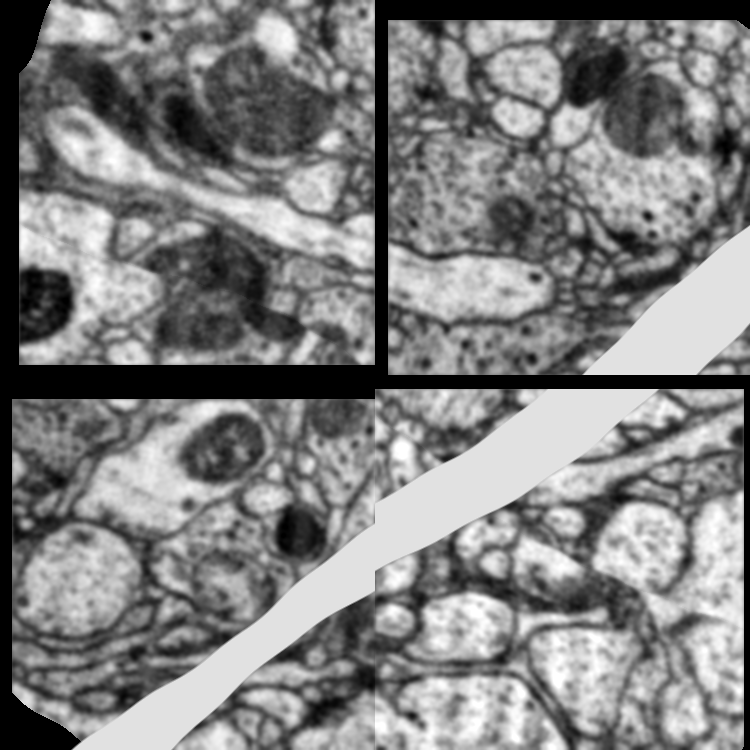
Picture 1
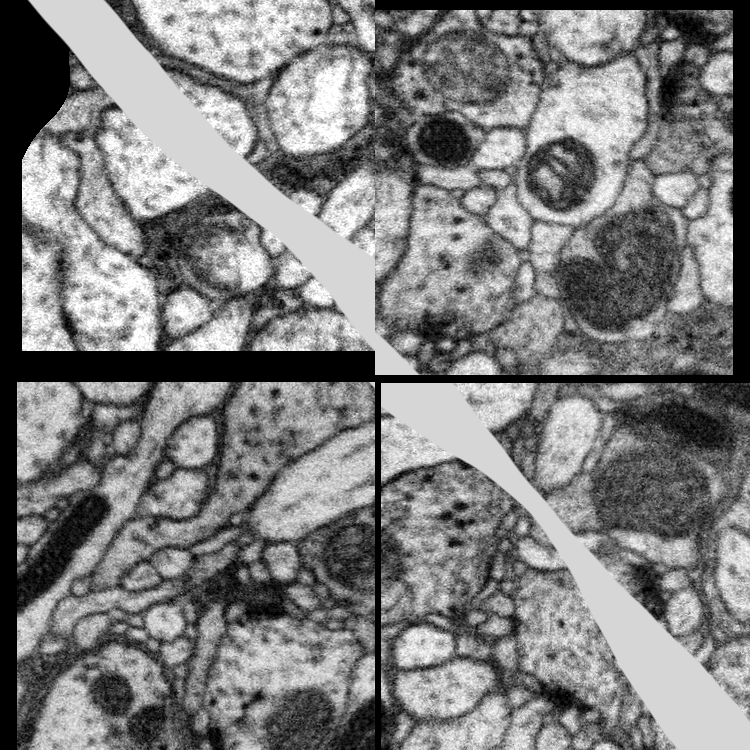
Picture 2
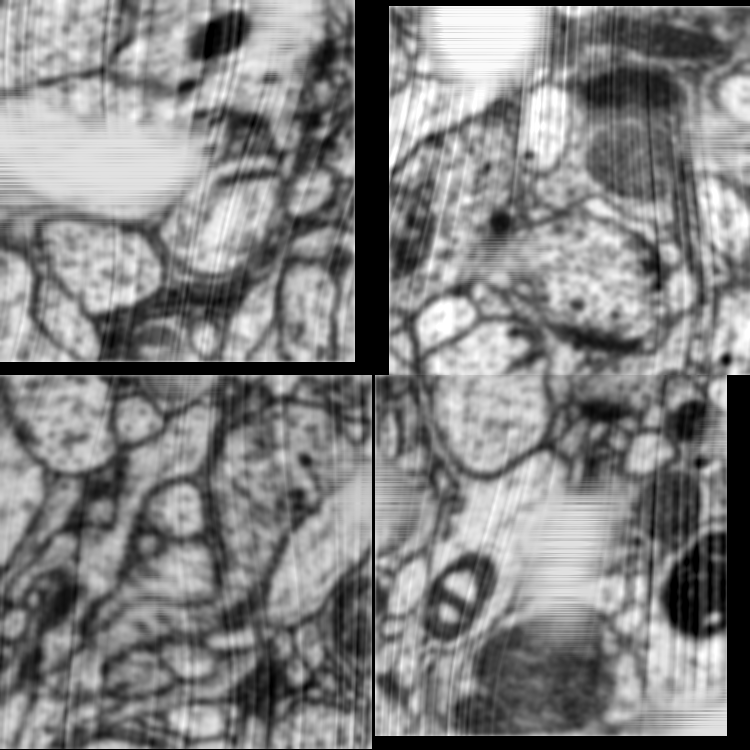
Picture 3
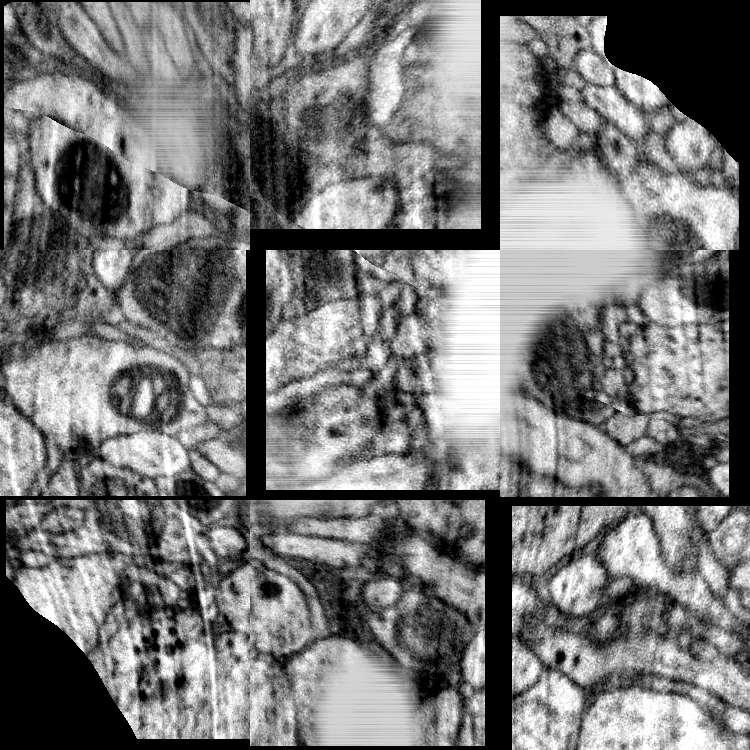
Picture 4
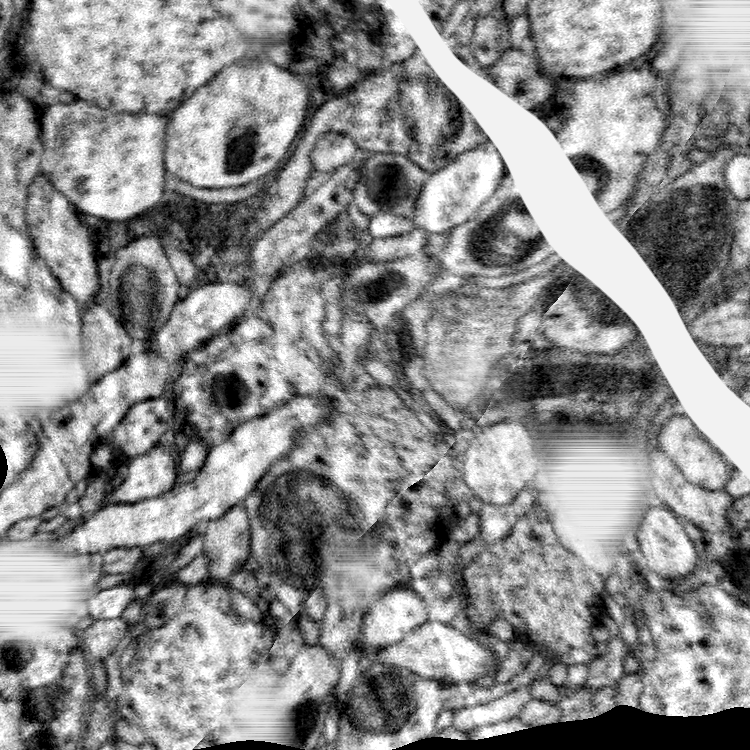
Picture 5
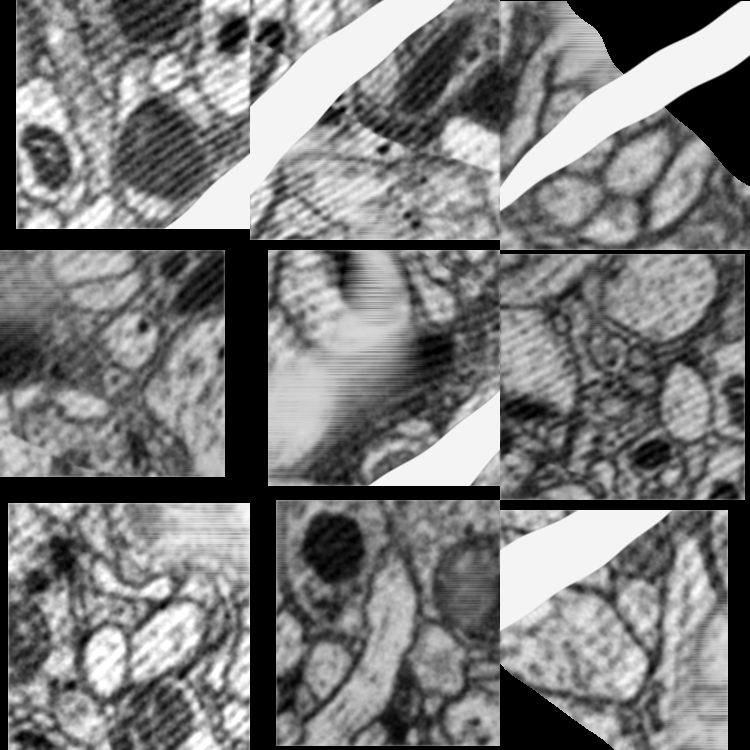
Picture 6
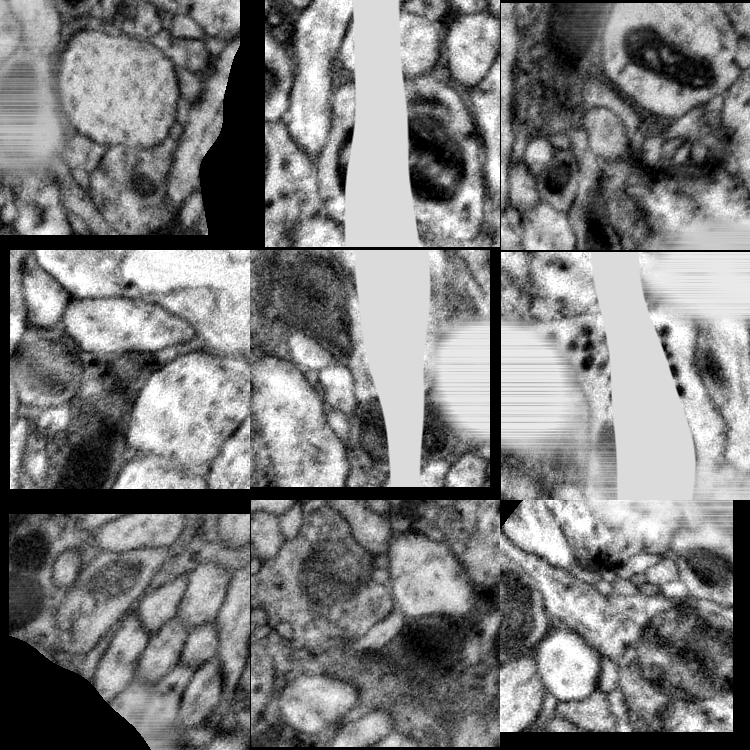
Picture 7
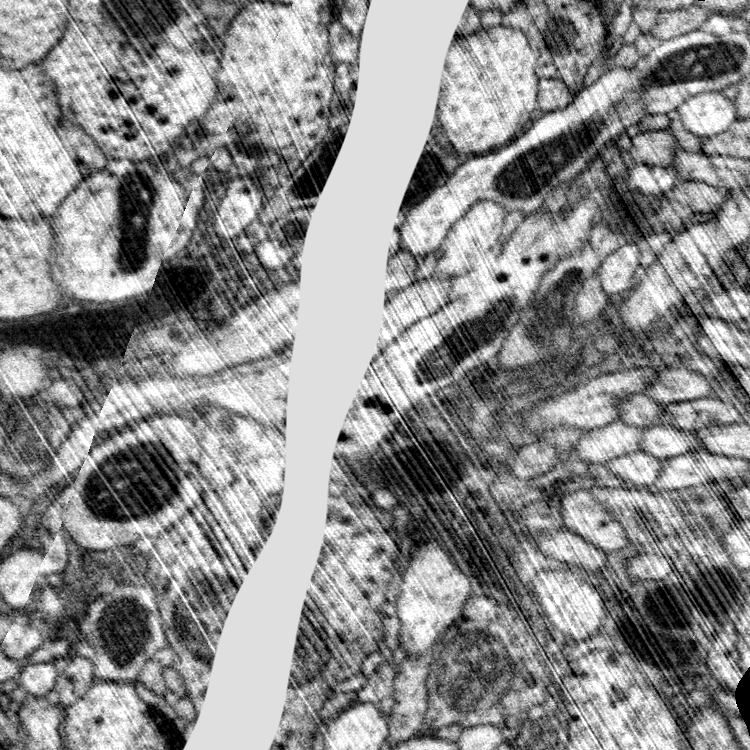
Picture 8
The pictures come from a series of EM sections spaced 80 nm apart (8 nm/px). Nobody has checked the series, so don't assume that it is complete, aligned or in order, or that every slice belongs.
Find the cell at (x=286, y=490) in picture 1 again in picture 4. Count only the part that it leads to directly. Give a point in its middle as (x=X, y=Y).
(x=153, y=453)

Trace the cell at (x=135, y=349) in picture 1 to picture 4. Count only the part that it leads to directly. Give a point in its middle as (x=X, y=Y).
(x=114, y=265)

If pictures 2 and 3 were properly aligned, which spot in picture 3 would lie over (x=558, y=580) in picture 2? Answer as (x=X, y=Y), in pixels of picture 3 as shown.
(x=575, y=231)

